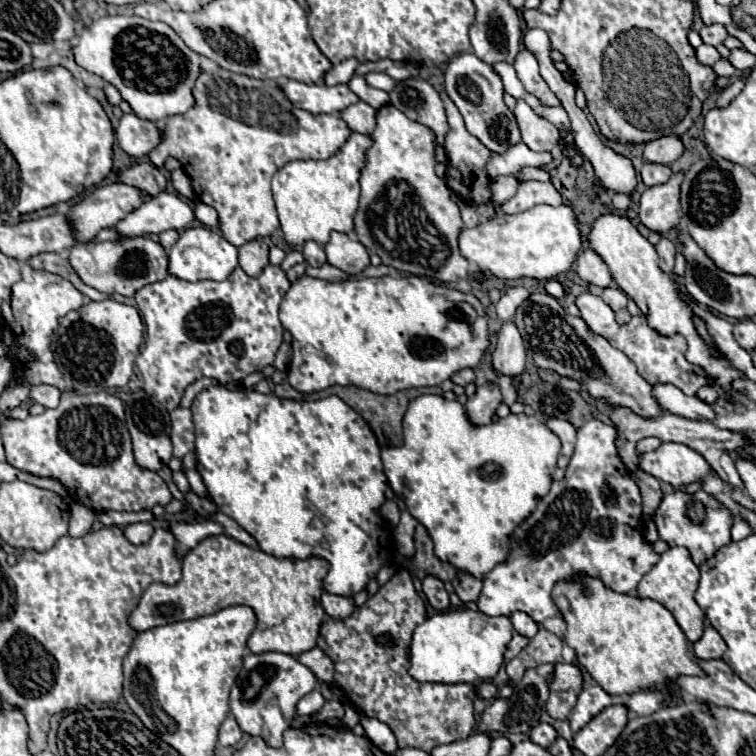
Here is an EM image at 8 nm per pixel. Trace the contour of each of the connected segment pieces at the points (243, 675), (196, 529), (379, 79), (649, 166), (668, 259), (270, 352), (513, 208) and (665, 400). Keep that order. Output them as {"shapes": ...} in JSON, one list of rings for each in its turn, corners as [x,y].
{"shapes":[[[[282,652],[246,654],[244,666],[230,692],[230,712],[234,714],[238,726],[246,734],[262,736],[272,748],[280,748],[282,732],[290,728],[298,700],[308,692],[312,692],[314,686],[316,686],[316,676],[312,674],[312,670],[302,666],[290,654]]],[[[176,522],[176,524],[168,526],[168,532],[174,534],[176,544],[178,544],[176,556],[182,558],[200,540],[214,536],[214,534],[220,534],[222,528],[220,528],[220,524],[214,524],[214,522]]],[[[370,72],[364,76],[366,78],[366,84],[372,86],[372,88],[378,88],[378,90],[384,90],[384,92],[390,92],[394,90],[396,82],[394,78],[390,78],[388,74],[380,74],[380,72]]],[[[646,162],[640,170],[640,176],[642,176],[644,186],[656,186],[656,184],[664,184],[672,176],[672,172],[670,172],[670,166]]],[[[662,238],[654,248],[656,248],[658,258],[660,258],[660,268],[662,268],[664,272],[672,272],[672,268],[674,268],[674,256],[676,256],[676,246],[674,246],[674,242]]],[[[268,264],[258,278],[250,278],[242,268],[236,268],[226,282],[186,282],[168,274],[162,282],[138,290],[136,304],[146,324],[146,340],[136,358],[136,366],[142,372],[146,394],[154,396],[168,412],[172,412],[178,408],[184,388],[202,376],[216,378],[222,386],[226,386],[228,382],[244,380],[248,374],[270,366],[282,344],[284,328],[278,320],[278,308],[288,288],[290,282],[284,270]]],[[[526,180],[520,184],[516,194],[500,204],[496,208],[496,214],[518,214],[524,212],[536,204],[550,204],[550,206],[560,206],[562,196],[560,192],[550,184],[550,182],[536,182],[536,180]]],[[[656,384],[654,396],[658,398],[660,406],[672,414],[678,414],[682,418],[690,420],[714,420],[716,410],[702,402],[698,396],[686,396],[676,386],[670,384]]]]}

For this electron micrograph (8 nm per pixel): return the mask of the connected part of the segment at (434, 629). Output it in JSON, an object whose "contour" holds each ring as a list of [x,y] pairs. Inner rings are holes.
{"contour":[[[450,608],[426,618],[416,626],[410,644],[410,674],[420,682],[478,682],[494,678],[504,662],[506,646],[512,638],[508,616],[486,616],[478,610]]]}

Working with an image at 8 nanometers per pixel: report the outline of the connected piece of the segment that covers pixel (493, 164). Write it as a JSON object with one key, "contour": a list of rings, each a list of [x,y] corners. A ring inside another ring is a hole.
{"contour":[[[518,144],[518,146],[512,146],[512,150],[506,150],[504,154],[494,156],[490,160],[490,166],[486,166],[488,174],[492,178],[502,176],[502,174],[516,174],[518,170],[522,170],[526,166],[540,166],[540,164],[546,164],[552,160],[550,152],[542,152],[542,160],[532,160],[532,158],[524,156],[524,150],[528,150],[528,148],[524,144]]]}

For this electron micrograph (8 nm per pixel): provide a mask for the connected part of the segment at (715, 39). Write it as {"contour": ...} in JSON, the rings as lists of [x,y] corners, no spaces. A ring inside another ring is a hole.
{"contour":[[[704,26],[700,30],[700,36],[704,40],[704,44],[710,44],[710,46],[718,46],[722,44],[726,38],[728,38],[728,32],[724,26]]]}

